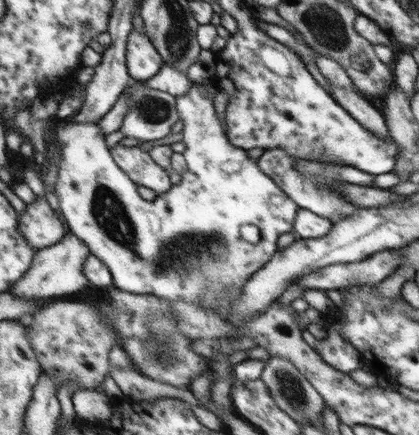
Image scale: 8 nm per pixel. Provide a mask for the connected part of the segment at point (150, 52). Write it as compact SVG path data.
M133 28L127 38L126 51L126 66L132 80L148 80L158 74L163 65L162 57L151 40Z

